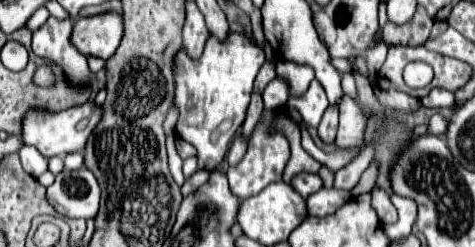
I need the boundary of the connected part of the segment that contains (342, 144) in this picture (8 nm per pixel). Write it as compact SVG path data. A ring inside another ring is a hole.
M346 97L340 107L340 127L336 147L338 149L360 147L364 143L364 131L366 131L366 117L362 115L360 107L350 97Z

